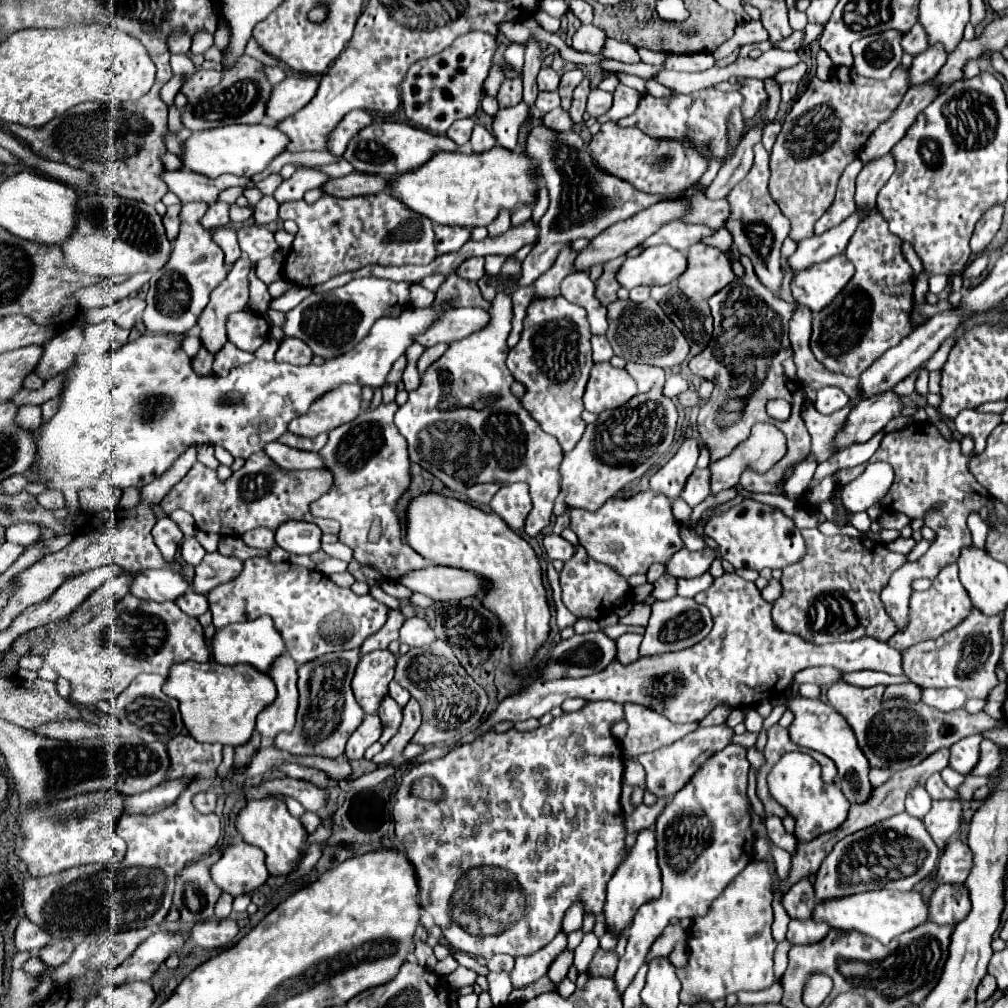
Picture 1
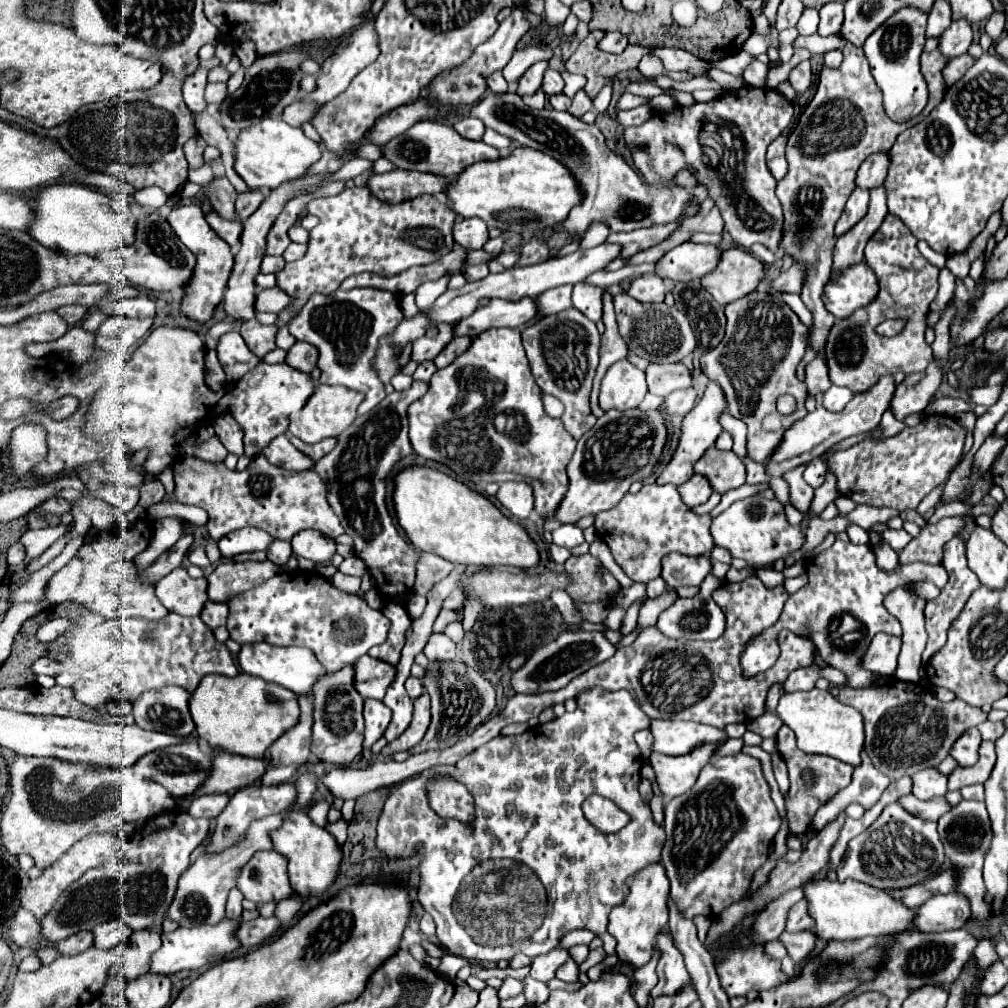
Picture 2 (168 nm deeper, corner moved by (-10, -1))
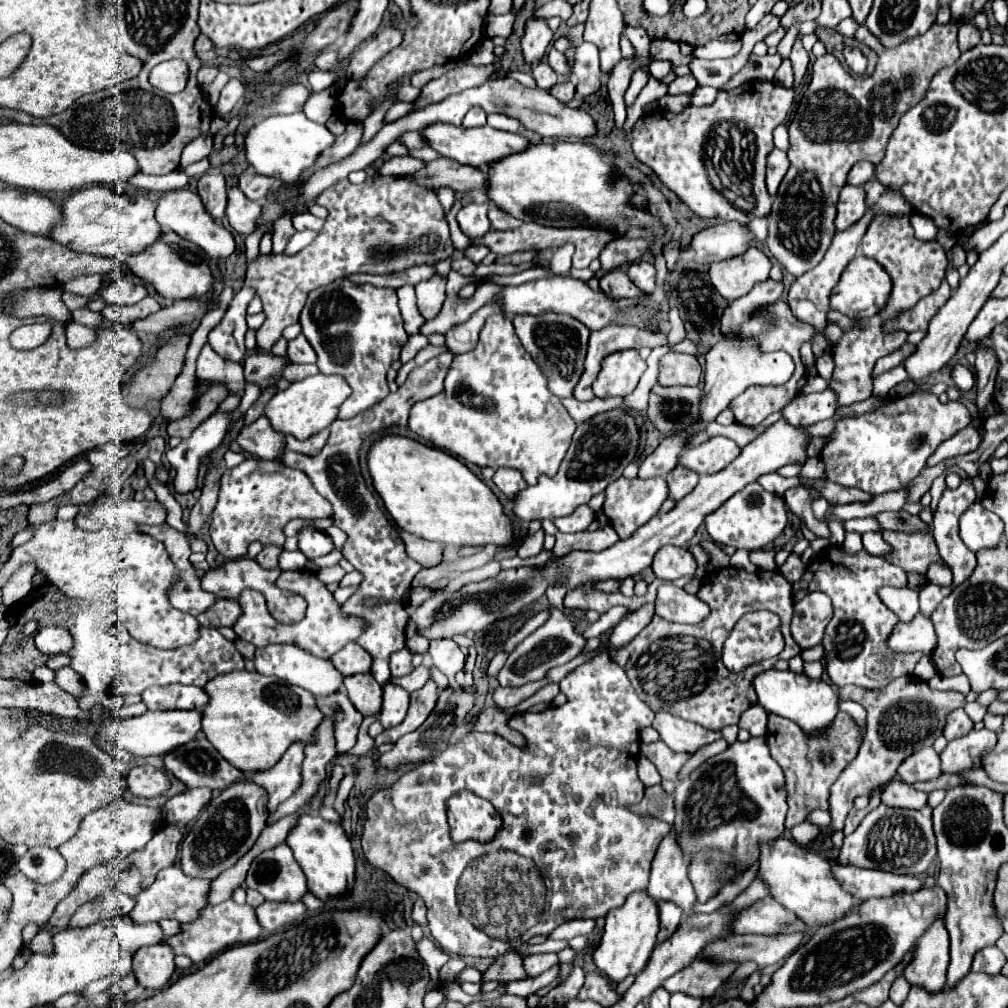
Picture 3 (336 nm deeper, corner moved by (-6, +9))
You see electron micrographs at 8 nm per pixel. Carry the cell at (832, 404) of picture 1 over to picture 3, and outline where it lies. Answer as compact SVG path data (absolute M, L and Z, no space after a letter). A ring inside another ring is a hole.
M826 389L822 393L800 393L782 409L782 417L794 427L814 425L836 413L836 395Z

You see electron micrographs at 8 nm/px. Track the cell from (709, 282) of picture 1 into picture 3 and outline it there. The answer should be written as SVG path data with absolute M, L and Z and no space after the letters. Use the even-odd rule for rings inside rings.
M752 247L748 253L740 257L712 263L710 281L724 299L734 301L744 293L748 293L752 285L766 281L770 269L772 269L772 263L766 257L766 253Z

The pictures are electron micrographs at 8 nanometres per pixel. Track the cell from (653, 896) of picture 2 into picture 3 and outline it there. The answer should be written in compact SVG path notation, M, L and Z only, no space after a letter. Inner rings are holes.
M636 891L626 903L618 909L612 909L606 915L604 935L598 947L592 953L592 961L598 971L608 977L612 983L620 983L628 975L638 975L648 959L652 949L656 947L656 933L658 933L658 905L646 891Z

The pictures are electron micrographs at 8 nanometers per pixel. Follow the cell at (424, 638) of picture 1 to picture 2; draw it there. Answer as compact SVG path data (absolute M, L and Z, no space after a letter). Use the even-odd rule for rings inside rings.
M432 633L428 637L428 643L424 647L424 655L430 661L444 661L444 659L456 659L456 645L450 637L444 633Z

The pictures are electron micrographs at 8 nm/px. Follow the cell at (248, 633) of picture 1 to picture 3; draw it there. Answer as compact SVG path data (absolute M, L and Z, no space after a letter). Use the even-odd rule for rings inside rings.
M270 645L264 649L256 649L254 665L260 675L276 675L292 685L298 685L306 691L310 691L314 697L326 697L332 693L338 693L342 689L342 675L328 659L320 659L296 645Z

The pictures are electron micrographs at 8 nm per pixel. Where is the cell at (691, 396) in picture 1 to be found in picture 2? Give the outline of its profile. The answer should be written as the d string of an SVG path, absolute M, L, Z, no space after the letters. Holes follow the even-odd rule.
M690 387L688 391L674 391L666 397L666 413L670 415L686 415L696 403L696 391Z

